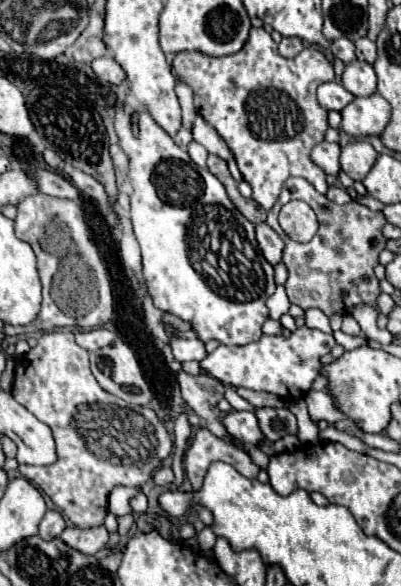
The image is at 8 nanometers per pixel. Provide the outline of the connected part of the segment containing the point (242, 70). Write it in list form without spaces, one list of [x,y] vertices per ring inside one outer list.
[[[251,28],[249,42],[237,52],[221,58],[213,58],[209,54],[201,54],[197,50],[189,52],[183,50],[173,60],[175,74],[183,76],[185,82],[195,92],[195,108],[197,112],[219,132],[219,136],[225,140],[225,144],[231,148],[237,166],[243,174],[243,178],[253,188],[253,200],[259,202],[265,210],[271,210],[277,202],[283,184],[289,176],[301,176],[309,180],[317,192],[327,192],[327,180],[325,172],[311,160],[311,150],[317,146],[317,142],[325,140],[325,132],[329,128],[327,124],[327,110],[323,110],[317,102],[317,88],[325,82],[331,82],[335,78],[331,60],[315,50],[315,48],[303,48],[295,58],[283,58],[277,50],[277,44],[273,42],[271,34],[265,28]]]

